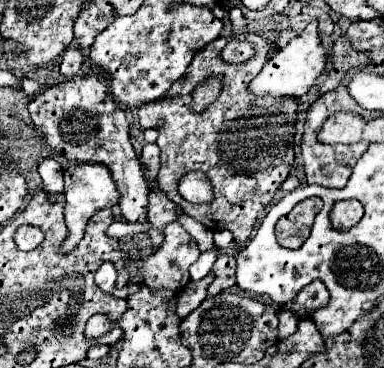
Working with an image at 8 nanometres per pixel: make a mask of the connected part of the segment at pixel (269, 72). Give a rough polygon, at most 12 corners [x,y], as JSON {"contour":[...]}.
{"contour":[[318,23],[250,81],[258,97],[304,95],[326,67]]}

